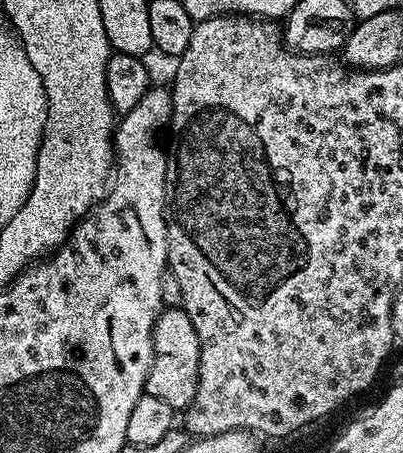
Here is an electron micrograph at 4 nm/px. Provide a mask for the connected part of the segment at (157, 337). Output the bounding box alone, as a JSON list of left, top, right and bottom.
[145,309,199,412]

